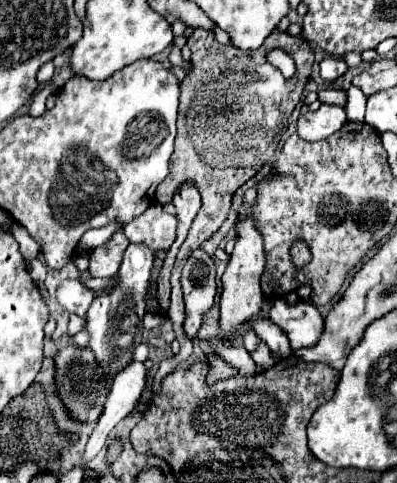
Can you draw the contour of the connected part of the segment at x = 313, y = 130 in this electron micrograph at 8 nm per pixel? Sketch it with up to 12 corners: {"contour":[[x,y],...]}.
{"contour":[[322,104],[300,116],[308,142],[328,138],[346,124],[342,106]]}

